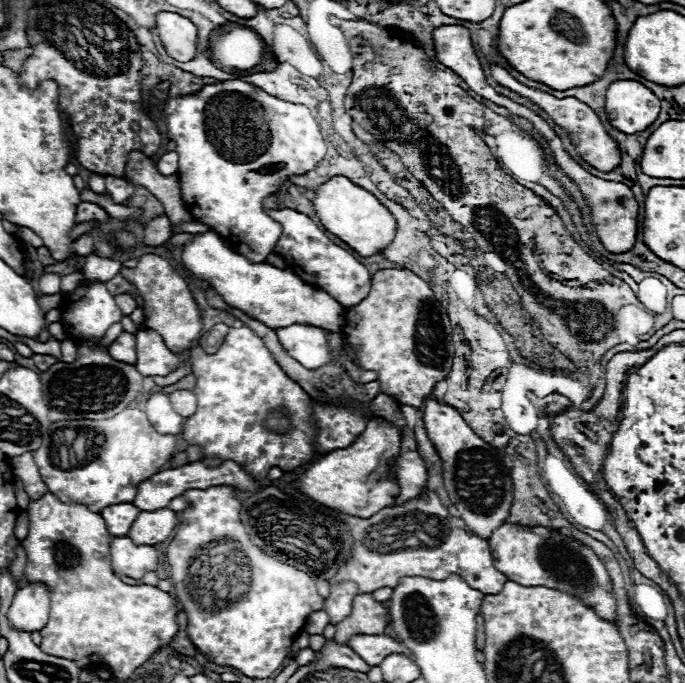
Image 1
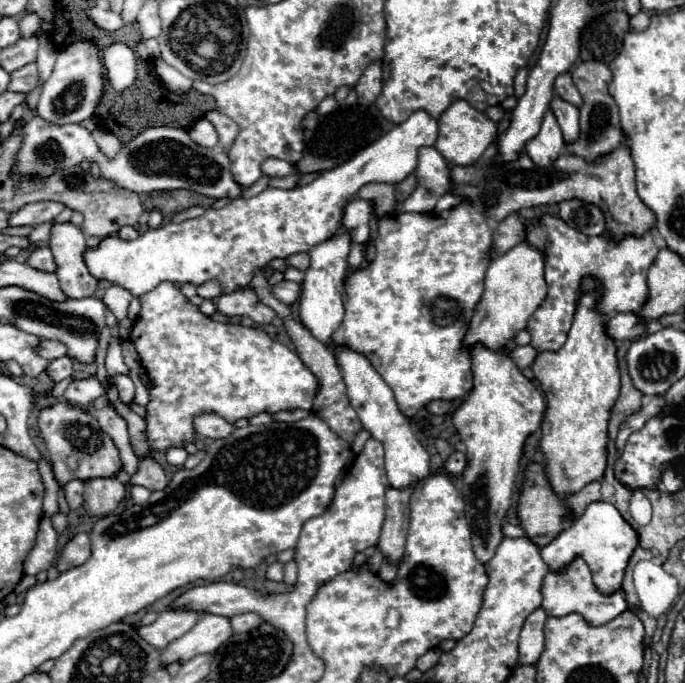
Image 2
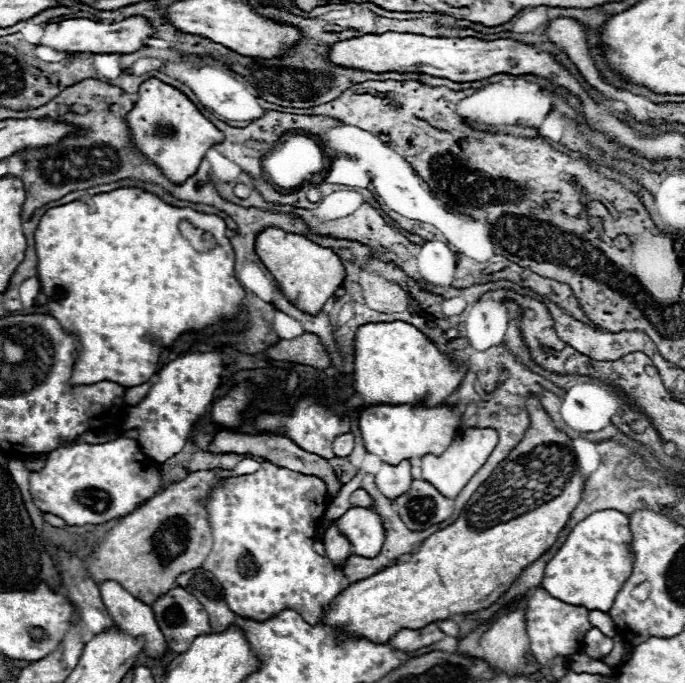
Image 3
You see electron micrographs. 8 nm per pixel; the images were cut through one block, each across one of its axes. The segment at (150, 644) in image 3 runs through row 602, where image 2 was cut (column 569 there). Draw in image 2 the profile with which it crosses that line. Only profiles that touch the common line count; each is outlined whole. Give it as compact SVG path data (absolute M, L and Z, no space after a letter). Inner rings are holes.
M554 96L552 104L550 104L550 110L556 114L558 118L558 124L562 128L562 134L564 134L564 140L566 144L572 144L578 140L580 136L580 110L568 102L564 102L560 96Z

